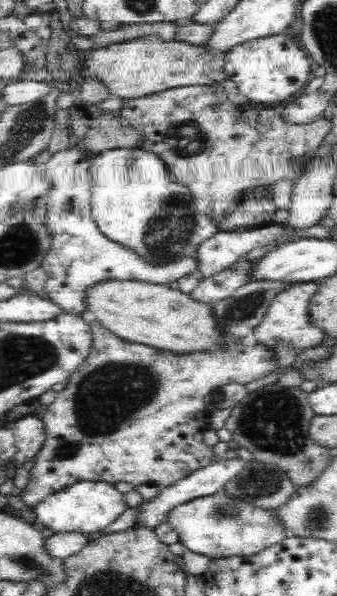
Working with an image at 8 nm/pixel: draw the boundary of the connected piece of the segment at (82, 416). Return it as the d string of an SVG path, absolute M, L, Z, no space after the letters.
M87 316L87 324L89 324L89 332L92 335L92 346L88 350L88 354L85 359L78 365L78 368L67 378L65 382L65 388L56 393L54 402L47 406L47 409L40 417L42 423L44 423L44 442L42 448L36 452L34 456L34 467L30 472L30 478L26 482L24 489L18 490L17 496L20 498L20 504L26 504L26 506L33 506L32 509L47 496L60 492L63 488L70 486L80 480L99 480L100 482L106 482L115 484L116 482L129 482L134 486L140 486L140 484L150 484L150 486L157 486L159 490L164 490L169 486L172 486L178 480L183 479L188 474L192 474L198 468L206 466L206 464L212 464L216 460L220 460L220 457L212 455L211 447L204 444L202 440L203 431L209 428L208 414L206 412L206 405L204 396L208 394L213 388L223 385L236 384L243 387L249 382L257 379L262 379L267 376L271 371L276 369L276 360L272 359L270 351L266 347L260 347L255 343L246 343L241 347L230 347L225 351L210 351L203 353L192 354L176 354L174 352L161 351L152 347L146 347L144 345L132 344L127 340L121 339L116 334L104 329L100 322L91 316Z

